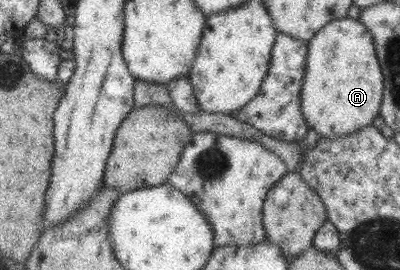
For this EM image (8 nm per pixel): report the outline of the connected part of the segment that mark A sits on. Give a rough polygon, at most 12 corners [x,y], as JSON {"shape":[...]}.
{"shape":[[350,17],[309,40],[300,106],[320,137],[372,125],[384,74]]}

